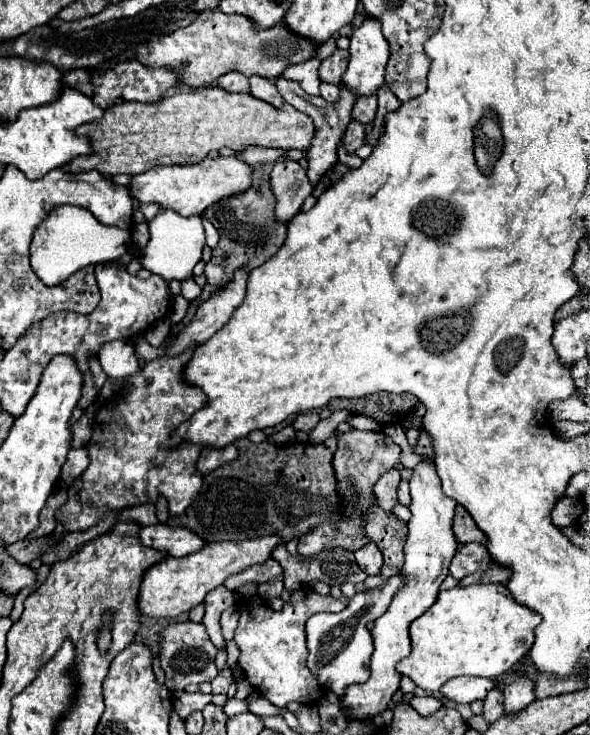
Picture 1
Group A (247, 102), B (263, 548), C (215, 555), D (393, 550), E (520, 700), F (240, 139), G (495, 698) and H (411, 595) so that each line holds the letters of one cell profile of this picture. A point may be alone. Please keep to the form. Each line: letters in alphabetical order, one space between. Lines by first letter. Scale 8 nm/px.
A F
B C
D
E
G
H

